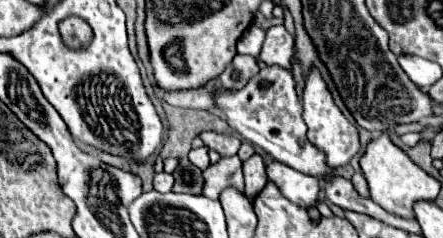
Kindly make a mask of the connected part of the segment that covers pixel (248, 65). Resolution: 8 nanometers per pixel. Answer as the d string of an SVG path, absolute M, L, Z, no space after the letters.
M235 56L233 62L219 76L221 86L229 90L239 90L245 86L249 78L259 70L253 56Z

